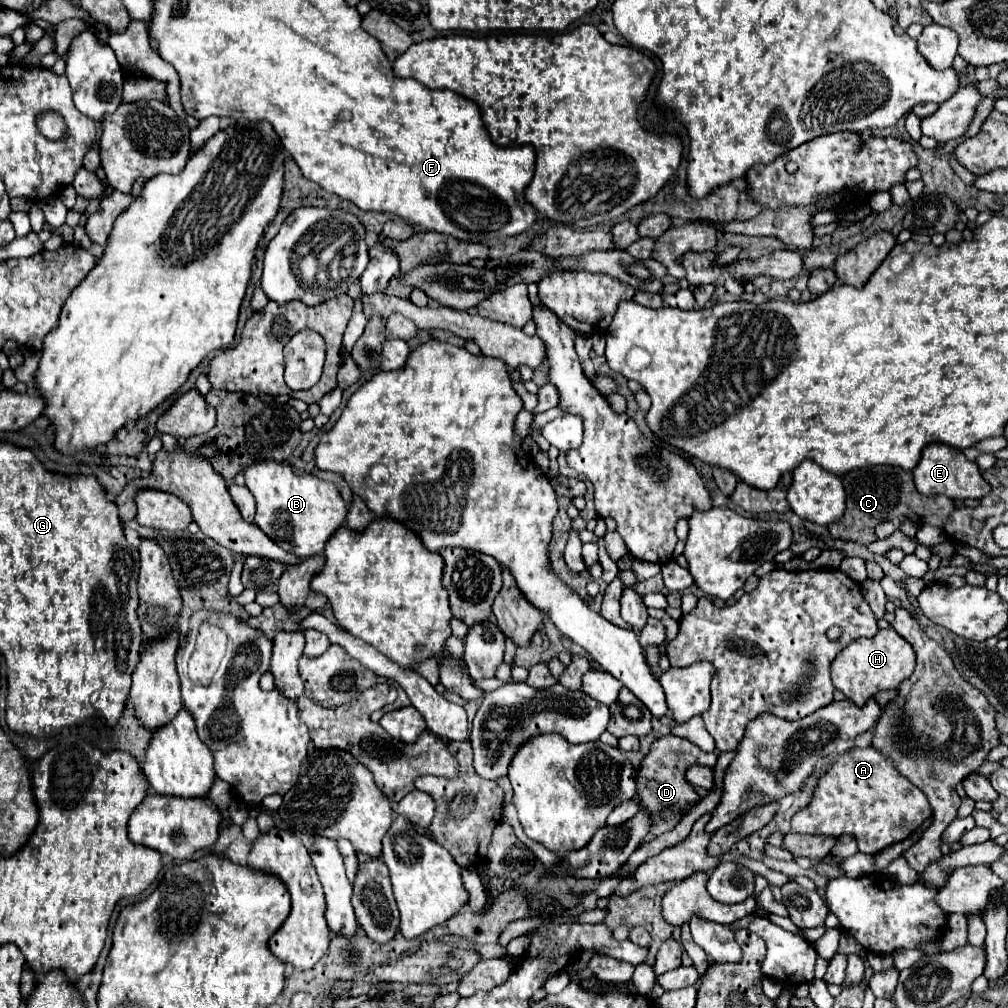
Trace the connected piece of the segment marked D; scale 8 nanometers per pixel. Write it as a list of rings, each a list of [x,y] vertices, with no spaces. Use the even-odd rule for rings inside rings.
[[[664,735],[660,739],[656,739],[650,745],[648,755],[642,759],[640,769],[636,771],[636,795],[638,795],[638,803],[644,811],[648,811],[648,815],[652,819],[656,819],[662,813],[674,813],[674,815],[684,815],[688,807],[696,805],[702,795],[694,789],[694,785],[690,785],[686,781],[686,769],[690,765],[708,765],[714,767],[716,765],[718,755],[716,753],[706,753],[700,747],[696,747],[694,743],[676,737],[676,735]]]

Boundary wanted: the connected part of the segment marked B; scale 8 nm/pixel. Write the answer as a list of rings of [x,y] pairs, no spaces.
[[[258,461],[244,471],[246,487],[256,501],[256,525],[284,551],[302,559],[324,553],[326,541],[346,523],[348,507],[338,489],[314,475],[296,475],[292,465]]]

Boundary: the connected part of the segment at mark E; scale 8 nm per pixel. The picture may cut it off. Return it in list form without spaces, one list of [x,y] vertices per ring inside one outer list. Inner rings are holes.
[[[930,443],[924,447],[920,463],[912,471],[916,489],[924,495],[946,495],[950,499],[982,499],[990,493],[990,485],[984,481],[978,465],[968,461],[962,451],[942,443]]]

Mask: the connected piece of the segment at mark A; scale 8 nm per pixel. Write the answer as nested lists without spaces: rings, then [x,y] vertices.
[[[852,747],[818,779],[810,803],[794,813],[792,831],[834,837],[850,833],[858,841],[858,851],[874,855],[884,847],[910,837],[930,815],[932,807],[926,795],[900,775],[876,747]]]

